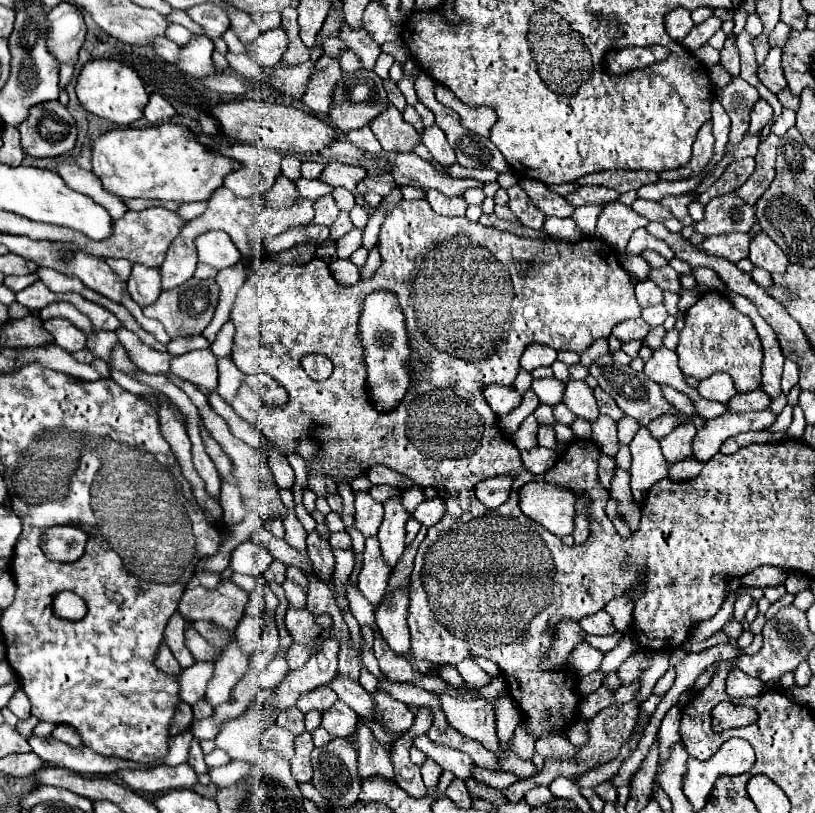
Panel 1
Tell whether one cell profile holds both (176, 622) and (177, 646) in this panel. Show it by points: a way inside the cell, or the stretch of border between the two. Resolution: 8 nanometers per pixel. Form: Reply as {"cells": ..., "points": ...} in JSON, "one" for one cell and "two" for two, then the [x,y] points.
{"cells":"one","points":[[177,634]]}

